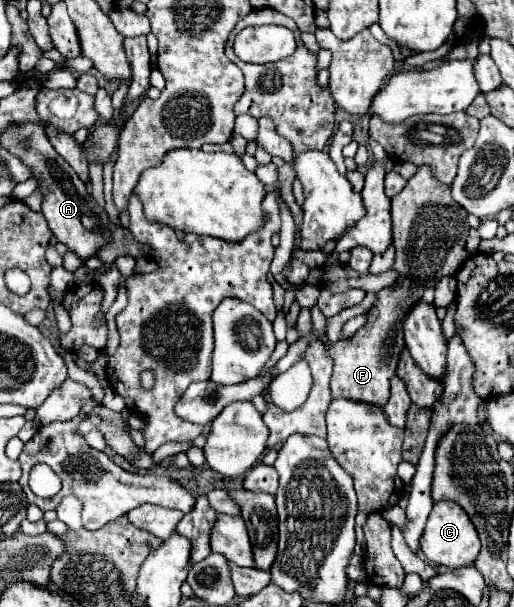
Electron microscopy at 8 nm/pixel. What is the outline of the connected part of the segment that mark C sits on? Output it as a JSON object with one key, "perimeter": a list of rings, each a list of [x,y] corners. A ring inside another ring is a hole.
{"perimeter":[[[444,500],[444,502],[436,502],[428,516],[424,534],[420,538],[420,550],[432,564],[448,566],[448,568],[462,568],[462,566],[474,564],[480,552],[480,538],[468,514],[464,512],[464,508],[452,500]]]}

